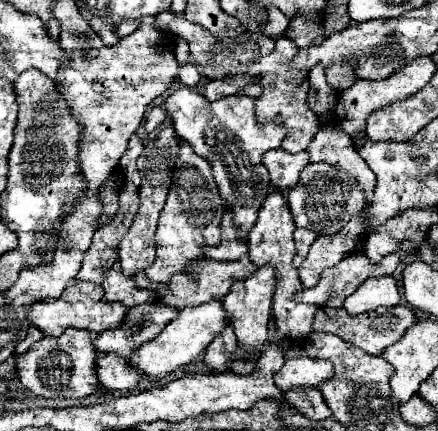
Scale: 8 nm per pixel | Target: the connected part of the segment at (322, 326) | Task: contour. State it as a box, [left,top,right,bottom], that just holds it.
[312,306,416,356]

